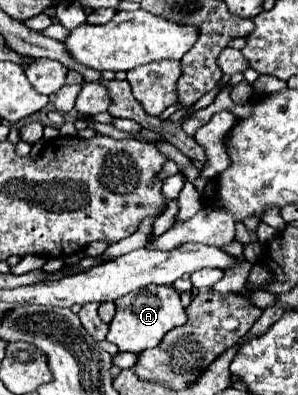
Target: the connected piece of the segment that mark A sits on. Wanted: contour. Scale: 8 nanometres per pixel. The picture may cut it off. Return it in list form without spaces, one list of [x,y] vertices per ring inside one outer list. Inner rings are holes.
[[[148,285],[144,289],[140,289],[134,295],[132,301],[132,293],[120,297],[116,301],[116,315],[110,321],[110,331],[108,331],[108,341],[118,345],[120,351],[130,351],[130,353],[142,353],[146,349],[156,347],[162,337],[174,329],[186,323],[186,311],[180,303],[180,293],[174,287],[168,285]]]

